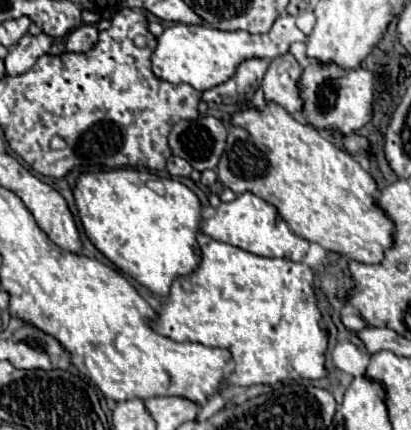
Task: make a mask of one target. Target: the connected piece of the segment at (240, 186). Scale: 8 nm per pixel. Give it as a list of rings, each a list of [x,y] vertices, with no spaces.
[[[276,103],[266,105],[266,107],[262,109],[262,113],[256,111],[256,109],[238,111],[238,113],[234,113],[234,117],[232,117],[230,123],[232,123],[232,125],[230,125],[230,131],[228,131],[228,145],[226,145],[224,157],[222,157],[220,163],[218,163],[218,171],[216,171],[216,173],[218,173],[218,179],[224,183],[224,187],[232,189],[236,195],[250,191],[250,193],[266,199],[268,203],[272,203],[272,205],[278,209],[278,217],[284,219],[284,221],[288,223],[288,227],[290,227],[298,237],[308,239],[310,243],[318,243],[318,245],[322,245],[324,249],[336,251],[336,253],[340,253],[340,255],[346,255],[348,259],[358,261],[358,263],[372,263],[372,265],[374,265],[374,263],[380,263],[380,261],[384,259],[384,251],[394,245],[394,223],[392,223],[392,219],[384,213],[384,209],[380,209],[380,205],[376,203],[376,197],[374,197],[374,193],[376,193],[376,189],[378,189],[378,187],[376,187],[376,181],[360,167],[360,163],[358,163],[350,153],[338,149],[332,141],[324,139],[316,129],[298,123],[284,107],[280,107],[280,105],[276,105]]]

